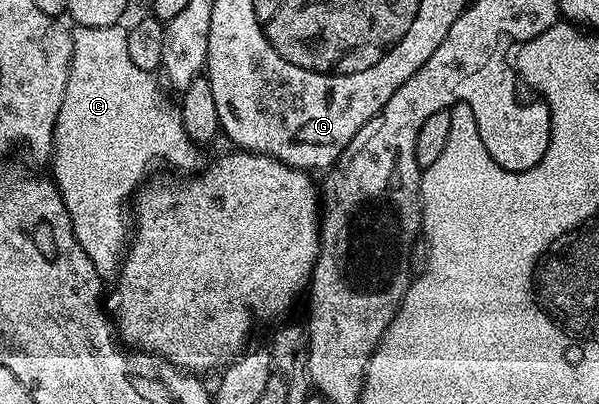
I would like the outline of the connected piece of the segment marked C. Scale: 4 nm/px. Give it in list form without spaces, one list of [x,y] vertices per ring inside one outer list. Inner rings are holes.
[[[109,28],[73,29],[72,62],[64,90],[64,102],[60,102],[60,114],[54,127],[52,153],[52,179],[64,198],[64,206],[68,206],[76,242],[84,246],[84,254],[92,258],[99,276],[106,282],[113,281],[119,275],[124,253],[128,248],[128,237],[132,232],[132,224],[128,219],[128,201],[143,187],[147,179],[146,167],[157,160],[163,160],[164,163],[179,168],[182,174],[199,171],[199,149],[188,138],[177,107],[173,103],[170,105],[162,97],[163,85],[159,77],[135,66],[132,58],[128,58],[126,47],[119,47],[118,52],[110,52],[114,34]]]

